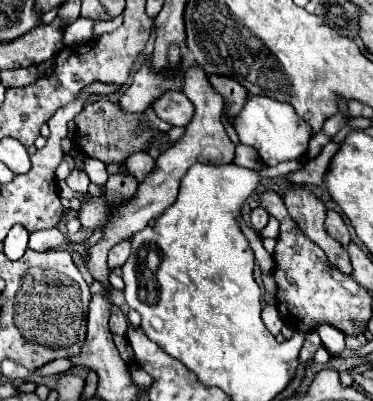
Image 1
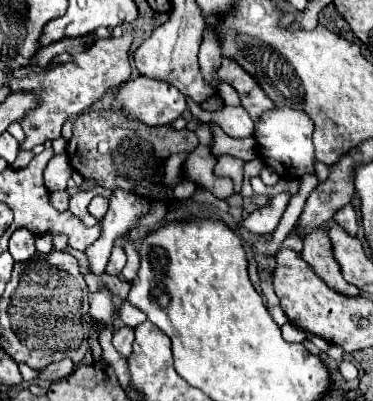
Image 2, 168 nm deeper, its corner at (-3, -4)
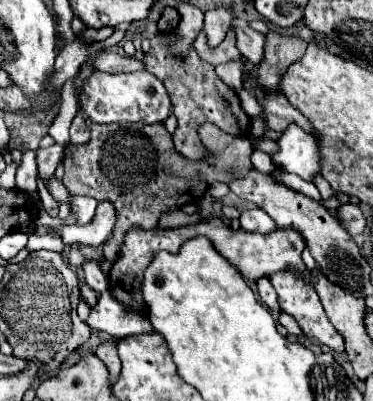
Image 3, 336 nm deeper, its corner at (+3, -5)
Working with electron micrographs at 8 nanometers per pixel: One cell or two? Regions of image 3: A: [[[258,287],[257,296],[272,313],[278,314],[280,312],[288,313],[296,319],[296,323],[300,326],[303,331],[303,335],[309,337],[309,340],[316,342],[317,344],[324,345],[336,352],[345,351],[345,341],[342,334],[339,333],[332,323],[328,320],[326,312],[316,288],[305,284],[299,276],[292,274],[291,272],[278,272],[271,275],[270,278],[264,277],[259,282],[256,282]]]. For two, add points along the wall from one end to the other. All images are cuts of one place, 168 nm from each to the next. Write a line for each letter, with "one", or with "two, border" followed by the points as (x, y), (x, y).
A: two, border (270, 278), (269, 281), (276, 293), (278, 306), (281, 311)

